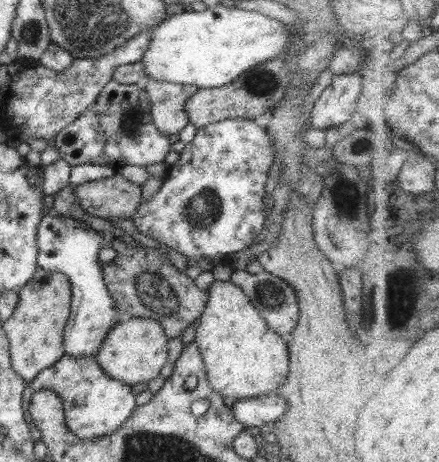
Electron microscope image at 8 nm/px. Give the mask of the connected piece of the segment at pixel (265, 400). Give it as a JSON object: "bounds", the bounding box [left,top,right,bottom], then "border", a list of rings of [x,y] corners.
{"bounds":[230,393,288,426],"border":[[[278,393],[265,394],[265,396],[255,396],[247,400],[237,400],[230,402],[235,419],[241,424],[248,426],[258,426],[276,420],[288,408],[287,401]]]}

